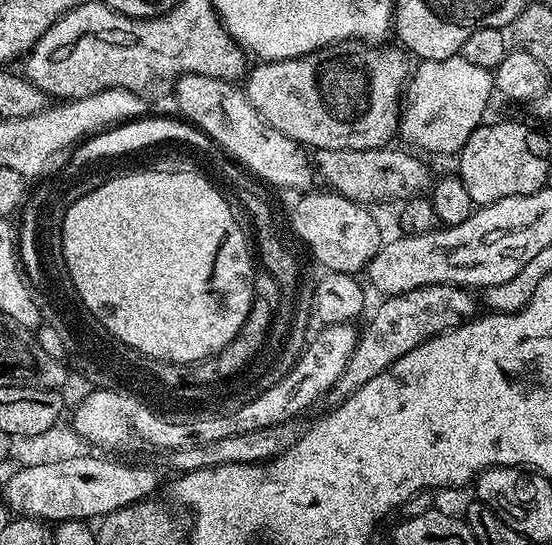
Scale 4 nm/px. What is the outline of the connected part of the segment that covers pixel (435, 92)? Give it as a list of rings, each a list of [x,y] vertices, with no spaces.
[[[460,54],[443,60],[421,61],[413,69],[412,79],[404,93],[400,113],[401,139],[406,139],[407,145],[415,144],[410,146],[423,148],[426,152],[457,154],[483,123],[482,115],[490,104],[490,95],[493,97],[495,92],[493,71],[475,66]]]

